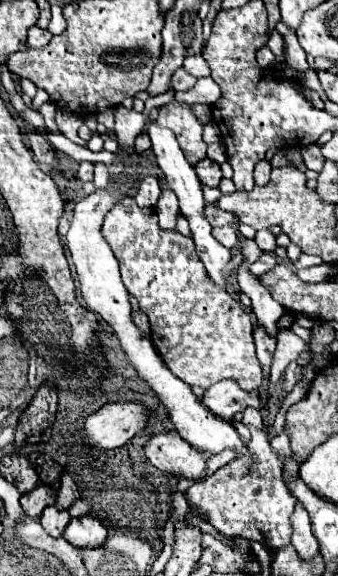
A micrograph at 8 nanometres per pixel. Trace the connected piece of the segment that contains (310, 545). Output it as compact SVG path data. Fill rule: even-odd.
M297 501L295 511L293 511L293 537L291 537L293 547L297 549L301 559L311 559L319 553L319 543L311 531L311 521L305 511L305 507Z

